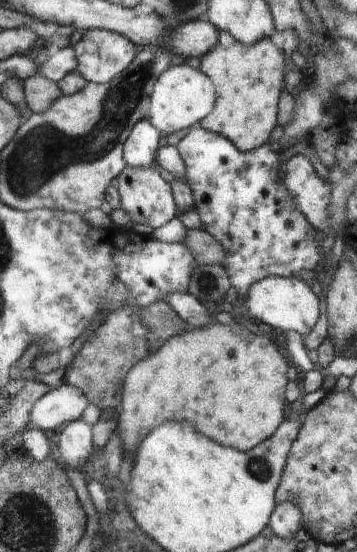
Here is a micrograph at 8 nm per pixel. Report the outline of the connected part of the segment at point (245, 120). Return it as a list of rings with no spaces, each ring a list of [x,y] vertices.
[[[218,30],[218,46],[201,57],[199,69],[216,86],[217,94],[216,107],[199,126],[228,138],[244,153],[264,147],[278,125],[278,102],[286,72],[283,52],[270,39],[244,46],[228,32]]]

